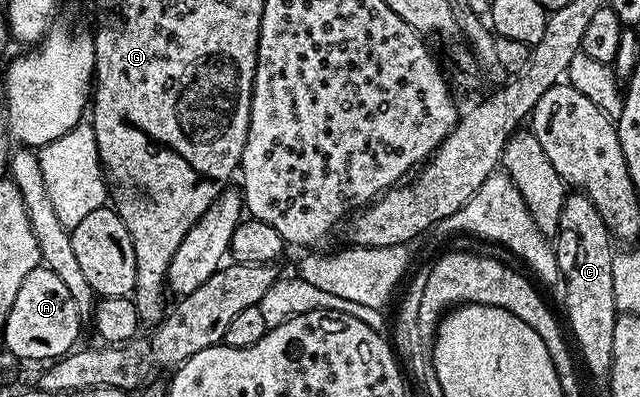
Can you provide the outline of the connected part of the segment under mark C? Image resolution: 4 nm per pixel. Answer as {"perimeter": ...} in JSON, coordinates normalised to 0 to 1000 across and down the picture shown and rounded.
{"perimeter":[[[892,486],[888,489],[886,504],[880,511],[880,524],[877,526],[877,547],[873,549],[873,579],[867,584],[864,594],[864,620],[867,625],[867,652],[873,660],[873,688],[877,695],[877,723],[881,723],[883,730],[886,730],[886,814],[884,821],[889,826],[892,821],[892,834],[895,841],[898,841],[898,864],[897,872],[902,877],[905,872],[905,884],[908,892],[911,892],[911,914],[914,922],[919,924],[920,932],[925,935],[930,945],[942,945],[942,950],[953,947],[955,940],[955,902],[958,899],[958,819],[961,816],[961,798],[964,791],[964,776],[961,776],[961,642],[958,635],[955,635],[955,612],[958,615],[958,594],[953,582],[950,582],[948,569],[945,567],[945,557],[939,557],[939,537],[933,537],[933,516],[927,516],[927,506],[920,506],[920,496],[917,491],[913,491],[909,486]]]}

